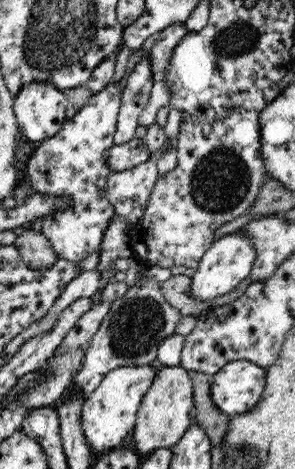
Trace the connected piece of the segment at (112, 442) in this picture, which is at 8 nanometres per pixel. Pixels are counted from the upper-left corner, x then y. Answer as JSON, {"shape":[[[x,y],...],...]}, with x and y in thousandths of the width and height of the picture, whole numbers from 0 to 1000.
{"shape":[[[529,776],[420,780],[366,793],[325,832],[281,857],[278,904],[295,940],[319,962],[386,959],[447,921],[495,834],[522,819],[546,783]]]}

